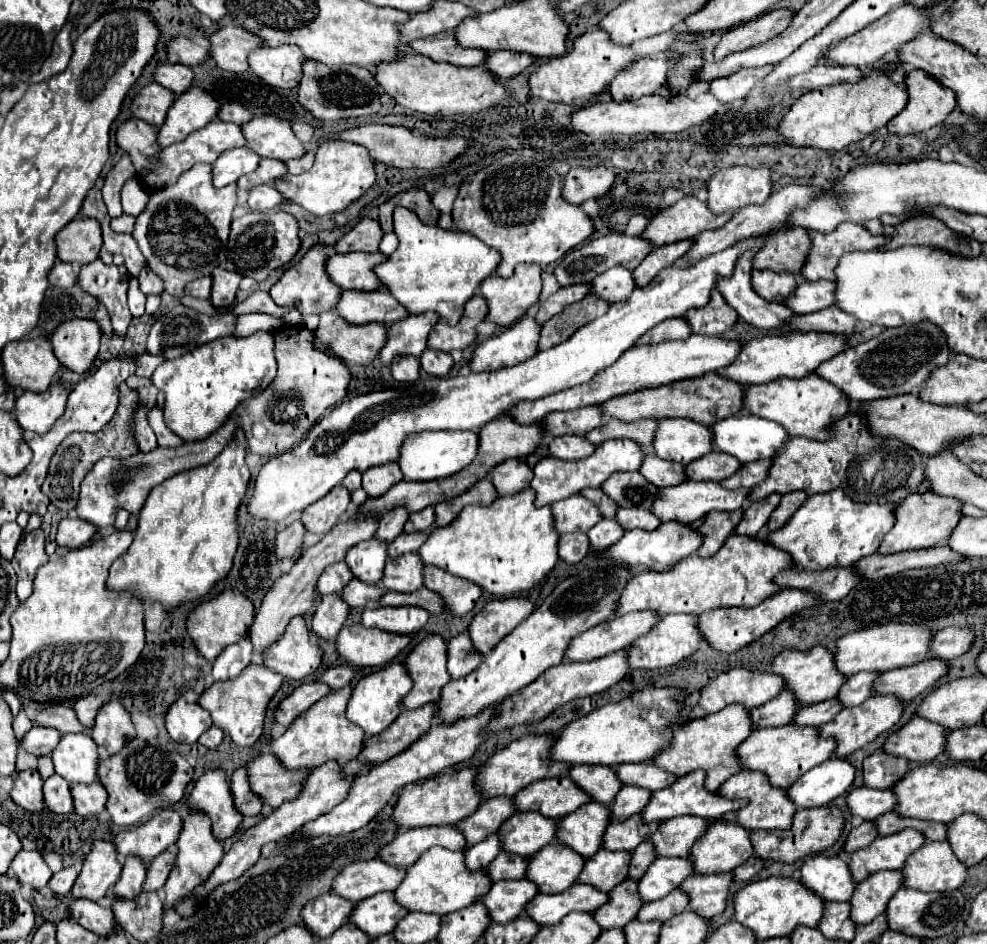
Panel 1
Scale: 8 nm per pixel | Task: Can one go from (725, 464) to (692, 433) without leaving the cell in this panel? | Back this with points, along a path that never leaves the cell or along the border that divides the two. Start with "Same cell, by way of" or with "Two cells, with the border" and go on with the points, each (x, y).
Two cells, with the border (686, 465), (688, 465), (690, 462), (698, 460), (698, 458), (703, 458), (704, 456), (706, 456), (706, 454), (713, 452), (715, 449)

